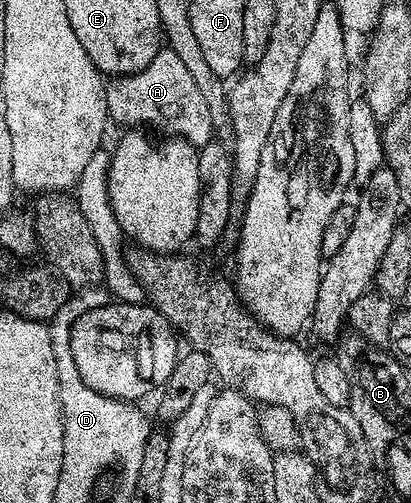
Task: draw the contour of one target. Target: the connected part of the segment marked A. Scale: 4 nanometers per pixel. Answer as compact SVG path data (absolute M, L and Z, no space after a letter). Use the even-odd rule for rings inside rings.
M160 49L144 69L134 75L120 75L106 83L106 113L111 120L123 123L126 129L142 129L145 123L159 123L177 138L187 139L194 147L203 147L215 134L208 104L199 86L188 73L184 61L169 49Z

